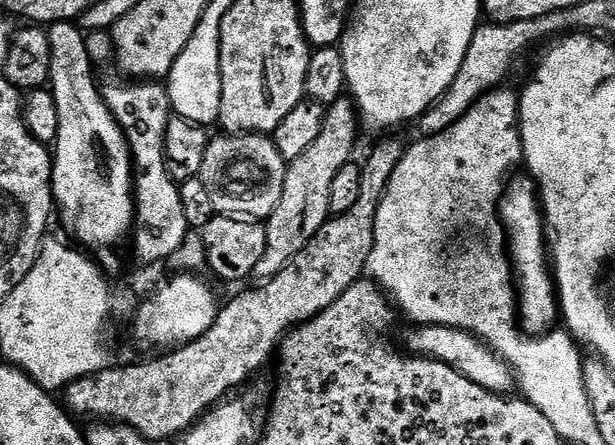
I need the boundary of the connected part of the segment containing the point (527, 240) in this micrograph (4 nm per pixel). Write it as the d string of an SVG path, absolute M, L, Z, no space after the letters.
M515 175L510 178L503 195L501 220L509 238L509 257L513 262L513 273L517 278L517 312L521 318L521 328L528 335L543 335L552 328L554 321L560 320L559 299L555 288L553 270L549 264L549 246L545 236L545 218L539 203L537 186L530 176Z

